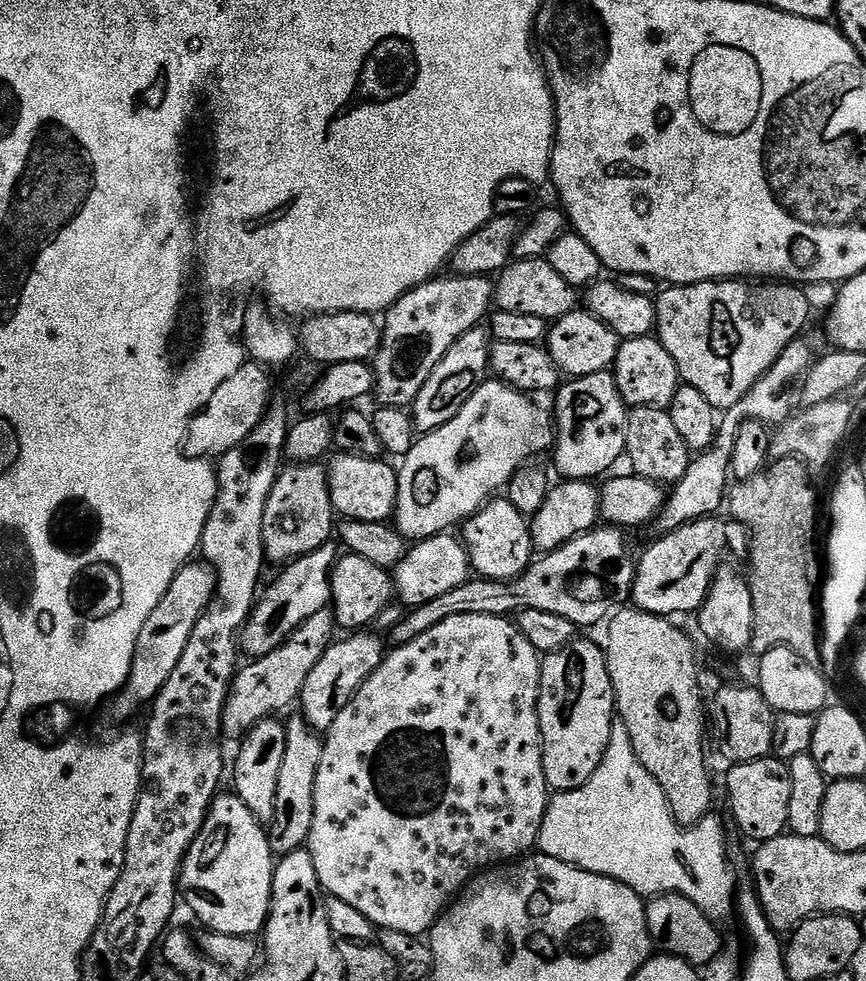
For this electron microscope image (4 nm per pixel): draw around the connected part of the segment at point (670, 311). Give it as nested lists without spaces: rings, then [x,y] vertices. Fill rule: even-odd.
[[[744,278],[707,280],[697,284],[668,286],[655,297],[655,335],[666,346],[670,358],[680,371],[684,384],[694,386],[717,410],[727,410],[756,385],[774,366],[774,362],[787,350],[789,344],[801,335],[813,315],[810,302],[806,302],[804,288],[791,282],[749,282]]]

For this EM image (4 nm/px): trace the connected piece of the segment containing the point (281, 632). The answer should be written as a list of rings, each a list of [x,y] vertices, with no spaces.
[[[329,542],[318,546],[310,554],[293,560],[283,569],[284,572],[272,585],[263,589],[258,603],[244,625],[238,644],[249,652],[249,657],[259,658],[270,654],[278,646],[282,646],[292,633],[297,632],[306,622],[306,618],[314,618],[318,610],[329,607],[332,602],[332,569],[338,559],[337,545]]]

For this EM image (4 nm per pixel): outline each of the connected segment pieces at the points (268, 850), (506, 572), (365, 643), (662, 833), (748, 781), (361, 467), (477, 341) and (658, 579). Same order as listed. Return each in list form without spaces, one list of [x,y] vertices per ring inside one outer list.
[[[235,794],[223,796],[217,795],[212,802],[212,807],[208,811],[208,816],[205,818],[204,825],[201,826],[200,833],[193,840],[193,844],[189,846],[187,854],[180,866],[180,883],[179,891],[182,893],[182,900],[188,903],[188,908],[201,920],[203,926],[209,932],[217,932],[218,934],[232,934],[234,936],[250,936],[253,938],[259,937],[264,931],[265,924],[268,923],[268,913],[272,911],[272,873],[274,871],[274,853],[265,825],[260,823],[258,818],[254,818],[254,814],[250,814],[250,809],[246,807],[246,802],[242,802],[240,797]]]
[[[506,498],[489,499],[475,516],[464,521],[462,531],[464,547],[477,577],[509,582],[523,575],[534,559],[529,517],[521,514]]]
[[[348,634],[345,635],[348,636],[345,640],[337,639],[329,644],[326,654],[318,658],[318,666],[310,670],[310,678],[306,678],[306,686],[302,686],[298,708],[304,721],[317,733],[327,733],[334,718],[338,718],[338,714],[346,710],[346,706],[354,698],[357,690],[384,661],[386,647],[384,648],[383,642],[376,636],[364,635],[368,634]]]
[[[619,718],[612,723],[610,742],[598,770],[594,770],[594,778],[578,790],[558,792],[549,799],[538,848],[543,855],[558,858],[558,862],[614,878],[645,898],[669,894],[690,898],[690,902],[701,908],[713,922],[733,915],[738,879],[728,865],[728,836],[724,833],[723,822],[716,814],[709,814],[694,827],[682,828],[670,810],[670,802],[666,802],[662,786],[658,786],[654,774],[638,762],[630,734]]]
[[[765,758],[746,762],[733,763],[728,772],[728,808],[732,811],[732,820],[740,827],[740,832],[748,840],[763,842],[785,835],[790,818],[790,770],[787,763],[777,758]]]
[[[340,452],[327,461],[328,489],[337,517],[358,522],[383,524],[393,519],[398,498],[398,472],[384,458],[355,456],[353,452]]]
[[[475,328],[463,335],[447,352],[442,362],[434,368],[425,386],[418,392],[410,408],[410,415],[417,433],[427,434],[440,429],[462,410],[477,389],[487,380],[491,367],[491,345],[487,331]]]
[[[705,518],[695,520],[673,532],[665,532],[644,553],[639,553],[636,577],[632,587],[631,603],[642,612],[665,618],[675,617],[675,612],[691,612],[696,614],[706,602],[707,592],[715,578],[716,570],[722,564],[720,555],[728,544],[728,528],[720,518]]]

